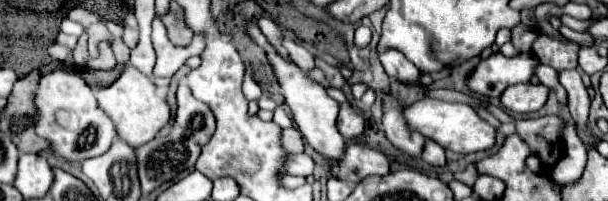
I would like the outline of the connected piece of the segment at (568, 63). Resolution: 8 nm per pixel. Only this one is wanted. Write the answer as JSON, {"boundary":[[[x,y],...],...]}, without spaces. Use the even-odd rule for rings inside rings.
{"boundary":[[[538,30],[538,38],[532,42],[532,54],[542,62],[552,66],[556,72],[578,66],[580,46],[574,42],[562,42],[550,34]]]}

